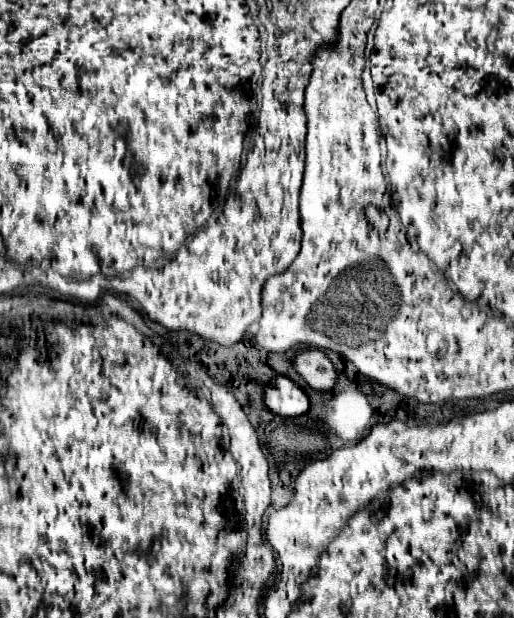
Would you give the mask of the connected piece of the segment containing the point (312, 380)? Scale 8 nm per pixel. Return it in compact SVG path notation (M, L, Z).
M302 350L292 358L294 370L306 380L306 384L314 390L330 390L336 386L338 374L328 360L328 356L320 350Z

